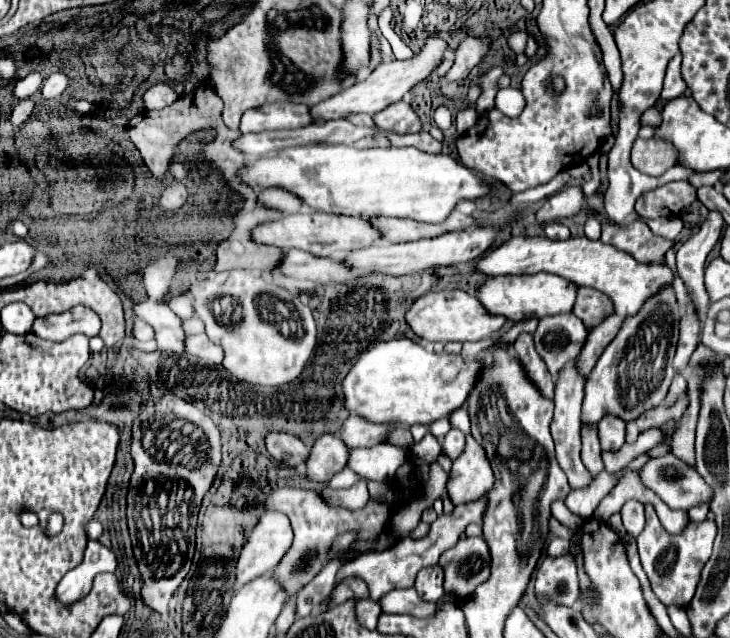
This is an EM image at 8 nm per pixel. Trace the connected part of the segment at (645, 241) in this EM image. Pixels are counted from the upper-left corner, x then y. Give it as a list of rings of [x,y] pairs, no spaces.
[[[633,219],[625,225],[603,223],[601,241],[635,255],[635,259],[641,263],[659,263],[659,259],[665,259],[667,249],[673,245],[671,241],[651,233],[651,229],[639,219]]]

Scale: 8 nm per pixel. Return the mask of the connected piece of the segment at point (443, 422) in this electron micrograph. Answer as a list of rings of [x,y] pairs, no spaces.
[[[448,417],[438,419],[430,425],[430,432],[435,435],[439,441],[444,439],[445,435],[449,432],[450,429],[451,425],[448,421]]]

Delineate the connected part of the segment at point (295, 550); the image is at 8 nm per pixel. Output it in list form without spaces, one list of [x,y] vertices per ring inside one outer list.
[[[295,487],[275,489],[265,501],[265,509],[285,513],[291,519],[295,531],[293,545],[275,571],[275,577],[283,583],[283,587],[287,587],[289,595],[301,591],[331,561],[329,547],[339,533],[357,529],[359,539],[373,539],[389,529],[389,519],[391,519],[391,511],[387,509],[387,505],[379,505],[375,499],[369,501],[367,509],[349,511],[341,507],[327,507],[327,503],[323,503],[323,499],[315,491],[295,489]]]

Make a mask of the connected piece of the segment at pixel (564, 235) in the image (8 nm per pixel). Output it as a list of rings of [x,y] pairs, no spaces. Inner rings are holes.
[[[547,223],[545,235],[549,239],[569,239],[569,229],[563,223]]]

